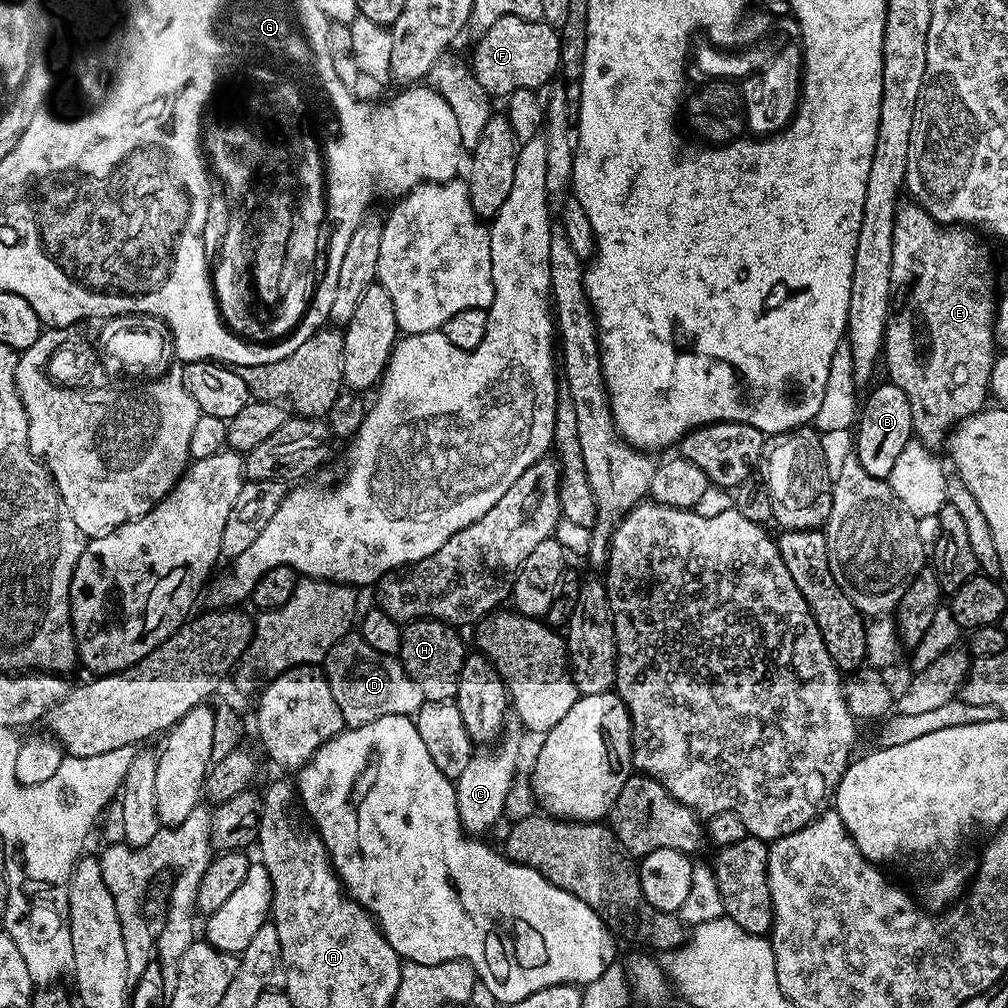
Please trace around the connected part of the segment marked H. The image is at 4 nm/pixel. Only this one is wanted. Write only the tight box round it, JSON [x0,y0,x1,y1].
[398,620,466,700]

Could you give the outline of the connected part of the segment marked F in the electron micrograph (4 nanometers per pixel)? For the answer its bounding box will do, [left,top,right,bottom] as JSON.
[470,16,560,98]

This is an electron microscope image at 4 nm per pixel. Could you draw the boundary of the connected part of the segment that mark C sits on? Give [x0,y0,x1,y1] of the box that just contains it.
[454,718,522,835]

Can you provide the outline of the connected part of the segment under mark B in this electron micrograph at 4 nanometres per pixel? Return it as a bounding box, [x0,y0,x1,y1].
[854,382,914,480]

